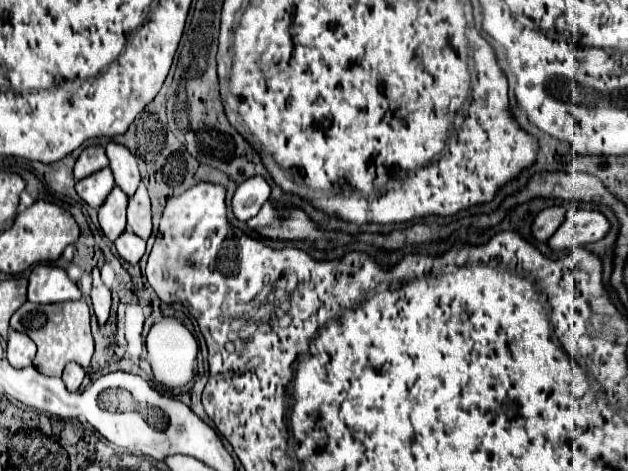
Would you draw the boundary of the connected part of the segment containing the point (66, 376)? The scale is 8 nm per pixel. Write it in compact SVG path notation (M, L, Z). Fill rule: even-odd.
M72 362L72 364L66 366L66 370L64 370L64 374L62 374L62 380L64 380L64 384L66 384L66 388L68 388L70 392L76 392L76 390L80 388L82 380L84 380L84 374L86 374L84 368Z

